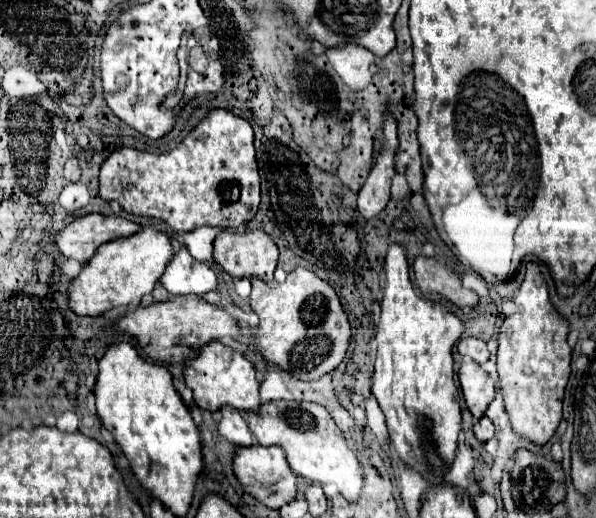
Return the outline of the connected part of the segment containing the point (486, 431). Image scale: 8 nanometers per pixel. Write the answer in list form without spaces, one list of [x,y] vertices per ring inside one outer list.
[[[483,416],[483,418],[473,426],[473,432],[475,432],[477,440],[487,442],[489,438],[493,438],[493,422],[491,422],[487,416]]]

